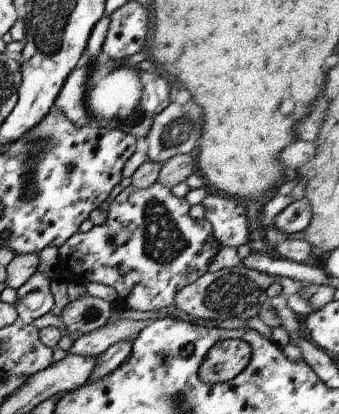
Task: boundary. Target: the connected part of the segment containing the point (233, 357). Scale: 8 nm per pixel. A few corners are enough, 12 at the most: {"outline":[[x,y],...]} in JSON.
{"outline":[[243,340],[216,342],[203,359],[208,384],[232,380],[249,363]]}

